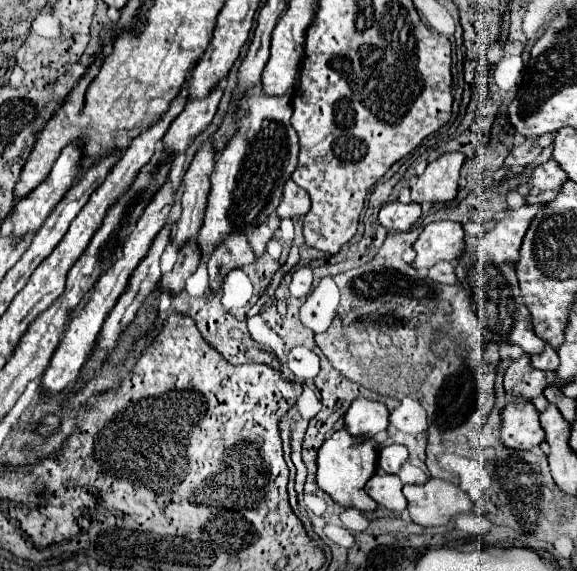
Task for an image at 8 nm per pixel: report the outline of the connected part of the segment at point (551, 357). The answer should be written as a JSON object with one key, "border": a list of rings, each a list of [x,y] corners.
{"border":[[[546,342],[546,350],[542,354],[534,354],[532,356],[532,366],[540,368],[540,370],[556,370],[556,366],[558,366],[558,352],[554,350],[554,346],[550,346]]]}

